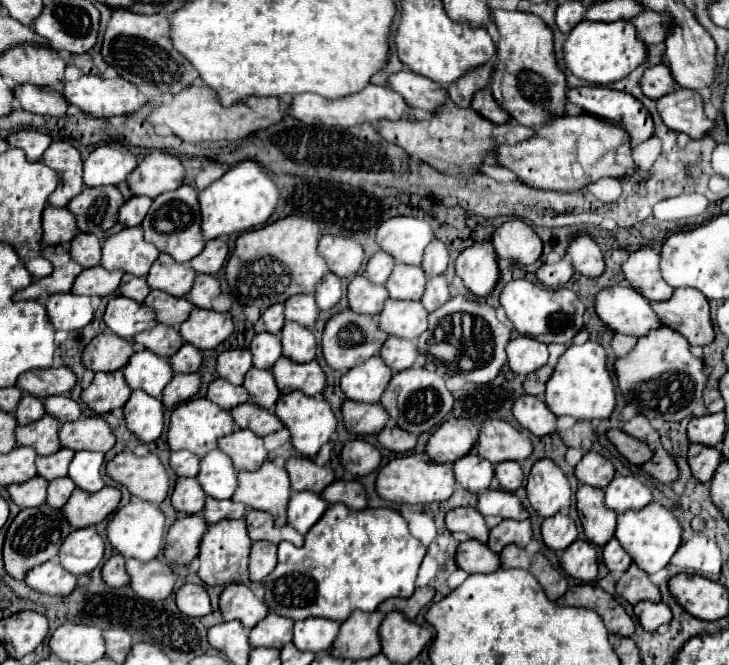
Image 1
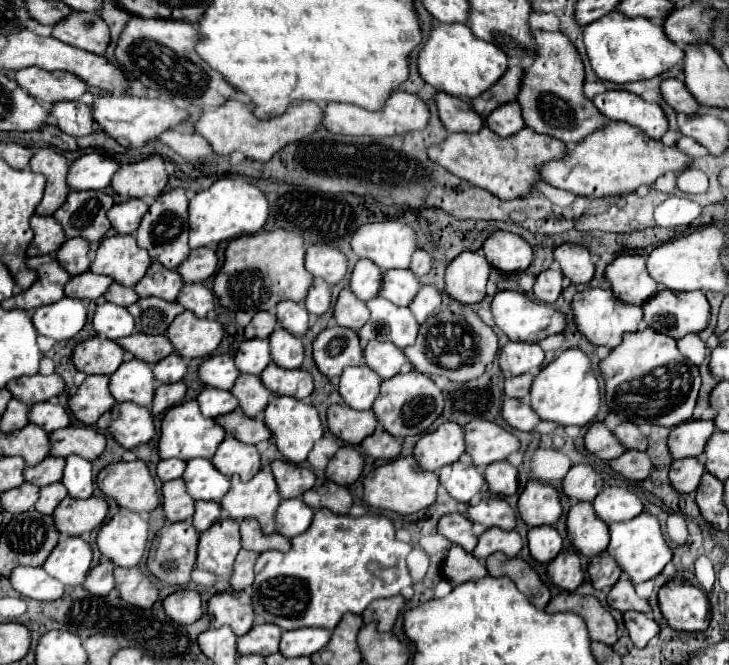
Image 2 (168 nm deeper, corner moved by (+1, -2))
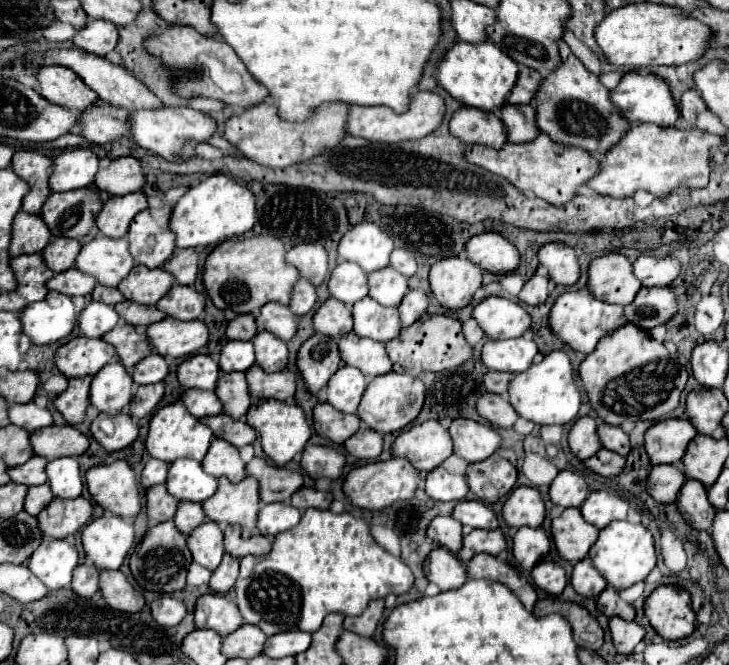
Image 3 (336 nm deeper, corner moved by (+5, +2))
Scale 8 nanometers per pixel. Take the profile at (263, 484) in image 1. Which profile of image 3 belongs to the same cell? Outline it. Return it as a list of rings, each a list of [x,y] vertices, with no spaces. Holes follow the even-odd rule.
[[[219,477],[219,487],[213,497],[203,503],[205,515],[219,525],[241,525],[243,535],[251,537],[257,529],[257,515],[261,509],[259,481],[255,477],[245,477],[239,483],[231,483]]]

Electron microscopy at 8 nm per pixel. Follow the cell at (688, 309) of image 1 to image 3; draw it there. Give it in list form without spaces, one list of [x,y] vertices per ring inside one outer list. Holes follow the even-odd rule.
[[[643,287],[635,301],[625,307],[629,323],[649,331],[667,323],[677,313],[677,297],[671,287]]]

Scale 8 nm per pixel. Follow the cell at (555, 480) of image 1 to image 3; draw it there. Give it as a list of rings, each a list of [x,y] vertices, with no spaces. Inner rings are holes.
[[[517,487],[503,505],[503,519],[509,527],[539,527],[545,519],[545,503],[535,487]]]

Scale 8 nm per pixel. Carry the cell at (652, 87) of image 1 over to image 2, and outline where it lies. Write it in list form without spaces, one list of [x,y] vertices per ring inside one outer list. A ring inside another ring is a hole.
[[[665,79],[661,81],[661,93],[663,99],[677,111],[685,115],[695,115],[699,103],[693,99],[693,95],[687,91],[685,83],[681,79]]]

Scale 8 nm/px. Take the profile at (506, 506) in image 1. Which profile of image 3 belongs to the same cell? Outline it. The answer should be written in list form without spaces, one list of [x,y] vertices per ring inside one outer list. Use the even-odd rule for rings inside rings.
[[[459,501],[453,509],[453,517],[473,529],[497,529],[499,519],[491,505],[483,501]]]

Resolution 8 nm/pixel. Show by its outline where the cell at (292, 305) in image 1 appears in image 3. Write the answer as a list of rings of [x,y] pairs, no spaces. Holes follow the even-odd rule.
[[[271,301],[271,303],[265,303],[263,309],[257,313],[257,325],[259,325],[259,331],[263,327],[267,331],[273,331],[279,339],[289,341],[297,333],[299,317],[293,315],[289,305]]]

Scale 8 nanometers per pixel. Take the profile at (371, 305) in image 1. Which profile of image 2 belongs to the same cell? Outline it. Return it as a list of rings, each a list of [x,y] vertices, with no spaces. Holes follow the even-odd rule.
[[[347,287],[339,293],[337,303],[335,303],[335,311],[333,311],[333,319],[339,327],[347,327],[347,329],[361,329],[365,325],[365,321],[369,319],[369,309],[363,301],[359,301]]]

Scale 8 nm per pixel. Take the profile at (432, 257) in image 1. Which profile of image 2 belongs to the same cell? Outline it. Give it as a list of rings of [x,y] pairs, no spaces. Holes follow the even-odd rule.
[[[417,249],[417,251],[413,253],[413,259],[411,259],[409,269],[411,269],[417,277],[427,275],[429,269],[431,269],[431,257],[429,257],[429,253],[423,251],[423,249]]]

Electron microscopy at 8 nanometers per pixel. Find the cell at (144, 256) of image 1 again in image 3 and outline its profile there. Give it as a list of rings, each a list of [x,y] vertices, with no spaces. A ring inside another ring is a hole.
[[[95,237],[87,245],[83,245],[81,253],[77,255],[75,267],[93,275],[107,287],[117,287],[135,267],[135,259],[129,253],[127,237]]]

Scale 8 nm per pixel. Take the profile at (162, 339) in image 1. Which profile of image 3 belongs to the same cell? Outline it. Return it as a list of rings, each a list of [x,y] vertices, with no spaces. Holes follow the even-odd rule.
[[[117,325],[113,331],[109,331],[109,335],[103,337],[107,343],[115,345],[117,355],[121,359],[121,363],[127,369],[133,369],[139,361],[143,361],[147,355],[155,353],[149,337],[145,331],[137,331],[137,327],[133,325]]]

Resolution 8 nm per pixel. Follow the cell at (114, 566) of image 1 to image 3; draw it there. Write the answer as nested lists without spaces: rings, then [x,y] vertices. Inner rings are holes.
[[[83,563],[73,573],[71,589],[81,597],[93,597],[95,591],[99,591],[99,569],[91,563]]]

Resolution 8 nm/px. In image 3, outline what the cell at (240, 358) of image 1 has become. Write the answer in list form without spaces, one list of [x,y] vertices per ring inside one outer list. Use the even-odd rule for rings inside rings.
[[[193,355],[187,361],[183,361],[177,369],[177,377],[179,383],[189,389],[189,387],[197,387],[197,389],[205,389],[205,391],[213,391],[219,379],[219,363],[213,361],[209,355]]]

